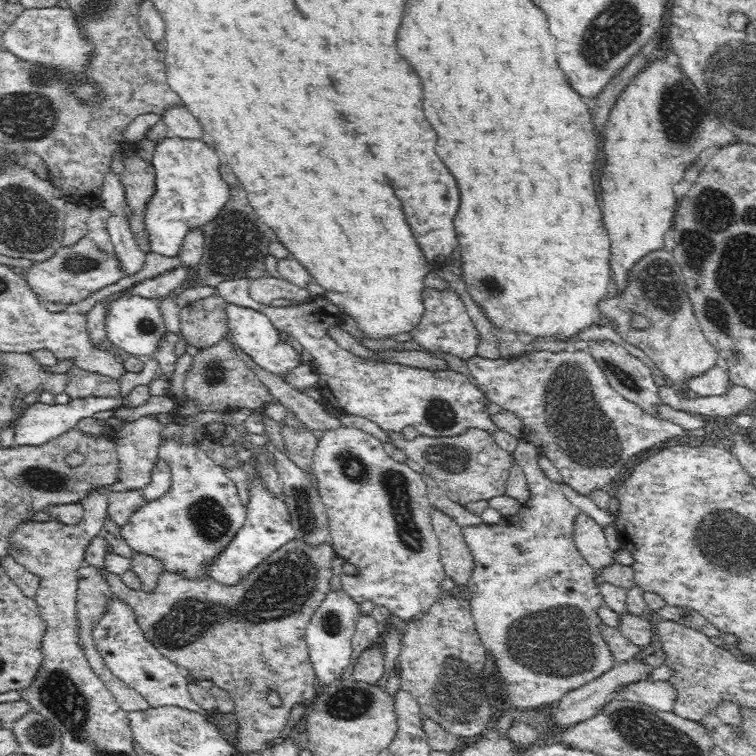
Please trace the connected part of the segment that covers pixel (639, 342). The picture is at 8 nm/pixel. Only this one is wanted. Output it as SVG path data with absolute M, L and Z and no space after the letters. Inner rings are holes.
M664 249L644 256L629 271L624 292L612 298L603 298L597 307L620 338L643 350L654 361L657 368L664 372L667 384L681 397L692 396L684 386L686 380L702 376L722 364L720 355L701 332L678 262L672 253ZM638 314L649 320L647 326L641 329L632 328L629 324Z

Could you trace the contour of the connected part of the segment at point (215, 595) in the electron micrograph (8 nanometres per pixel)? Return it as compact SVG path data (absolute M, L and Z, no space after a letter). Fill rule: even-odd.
M293 539L292 542L280 547L280 550L268 555L268 558L265 558L236 585L220 584L211 576L208 576L208 582L188 582L188 577L162 572L156 588L150 593L130 589L120 575L111 573L106 566L98 569L106 577L112 594L123 599L123 602L126 602L135 612L136 620L144 635L164 658L179 666L186 677L197 678L199 683L215 685L230 693L236 703L234 709L237 720L244 720L244 718L254 720L254 722L237 722L239 724L237 750L240 754L244 752L250 754L270 746L270 743L276 742L276 738L284 734L290 708L294 704L311 702L320 693L313 664L309 658L309 647L305 642L305 629L309 626L314 611L320 608L325 594L330 591L334 553L330 543L311 546L302 539ZM274 688L286 688L286 690L276 690L284 700L284 706L274 708L260 706L260 702L266 702L266 694L269 690Z

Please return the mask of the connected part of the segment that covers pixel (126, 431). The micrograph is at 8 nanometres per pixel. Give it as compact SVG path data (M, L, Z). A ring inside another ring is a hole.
M150 414L138 420L127 422L116 437L116 452L119 458L119 477L117 481L126 491L142 491L151 481L154 465L159 460L158 448L161 444L162 428L164 424Z

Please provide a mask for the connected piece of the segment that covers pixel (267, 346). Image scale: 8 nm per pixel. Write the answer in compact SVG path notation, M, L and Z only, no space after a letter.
M226 303L223 309L227 316L227 325L234 344L242 347L246 354L254 358L254 361L264 369L284 378L290 370L301 364L300 355L288 343L282 342L282 337L276 330L275 323L264 312L232 303Z

